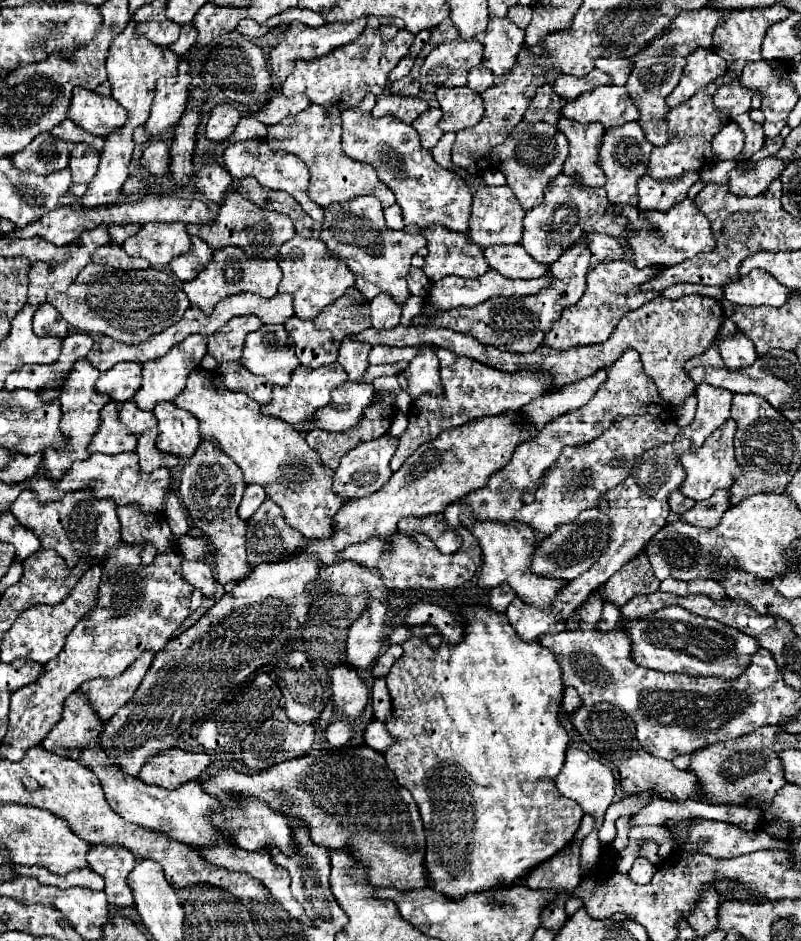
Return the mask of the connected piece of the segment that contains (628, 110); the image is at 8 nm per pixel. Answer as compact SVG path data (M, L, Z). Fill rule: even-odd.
M599 86L587 94L581 94L579 98L567 102L563 106L563 116L577 122L601 122L605 128L623 126L627 122L633 122L639 118L639 110L635 110L635 104L629 98L629 92L625 86Z

